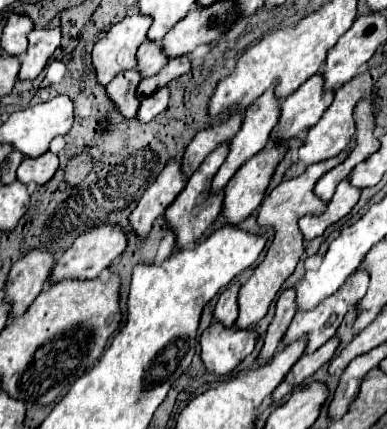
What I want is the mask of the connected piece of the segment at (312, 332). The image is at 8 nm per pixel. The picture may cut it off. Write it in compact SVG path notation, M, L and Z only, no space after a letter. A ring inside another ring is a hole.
M357 269L357 271L353 273L353 277L349 277L349 281L345 281L345 285L341 285L341 289L339 289L333 297L327 297L325 301L321 301L321 305L317 305L317 309L311 309L311 311L305 311L305 313L297 311L291 327L287 329L287 333L285 333L283 341L281 341L281 347L293 343L295 339L299 339L299 337L303 337L303 335L309 337L309 339L307 339L307 349L305 349L305 353L313 353L317 347L321 347L323 343L327 343L327 341L335 335L337 327L341 325L347 309L349 309L351 305L355 305L359 299L363 299L363 295L365 295L365 291L367 291L367 285L369 285L369 271Z

